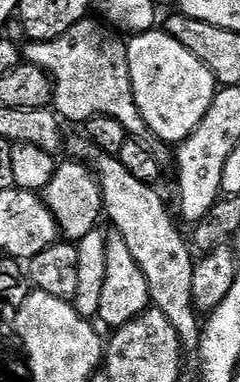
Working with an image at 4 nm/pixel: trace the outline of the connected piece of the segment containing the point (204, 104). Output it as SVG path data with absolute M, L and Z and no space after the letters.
M164 30L136 33L128 41L128 45L131 86L133 87L133 97L139 106L139 114L143 118L143 122L147 122L149 131L158 140L166 145L176 146L197 129L199 122L203 122L213 97L219 91L217 79L211 74L211 70L207 70L207 66L203 66L203 62L199 62L199 58L195 58L195 54L191 54L191 50L187 50L182 44L175 42L175 38L171 38Z

